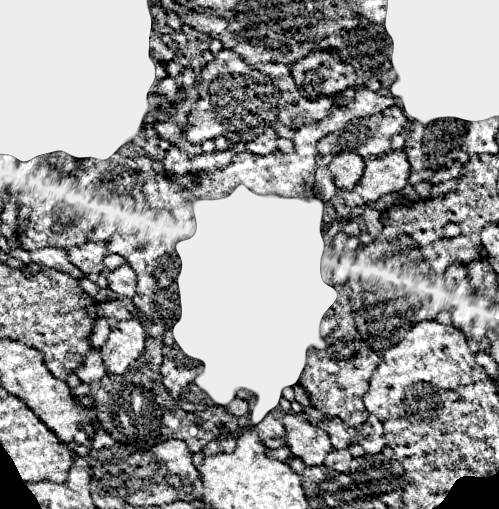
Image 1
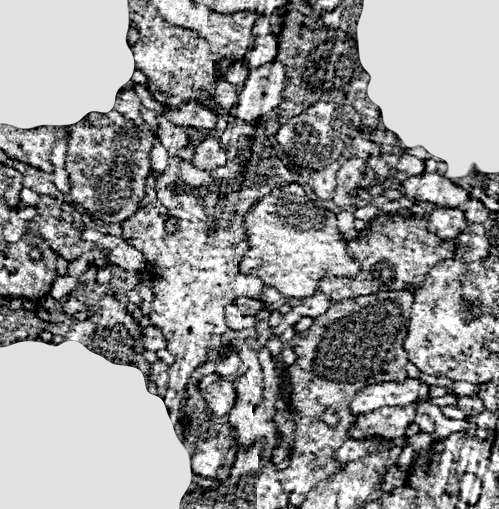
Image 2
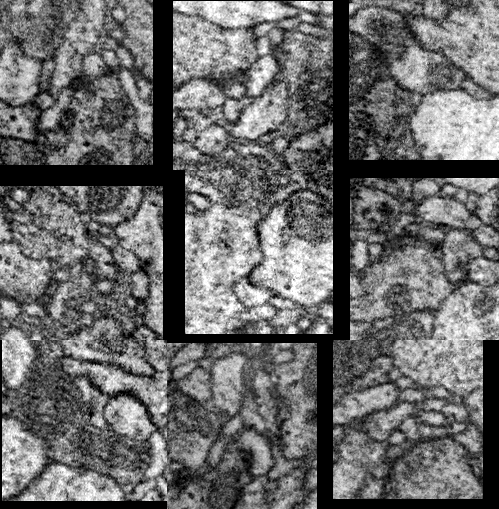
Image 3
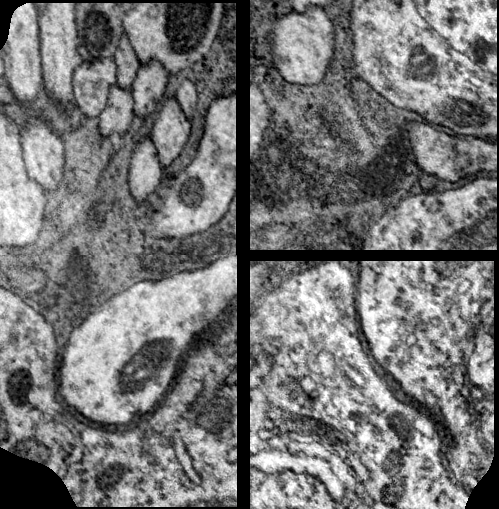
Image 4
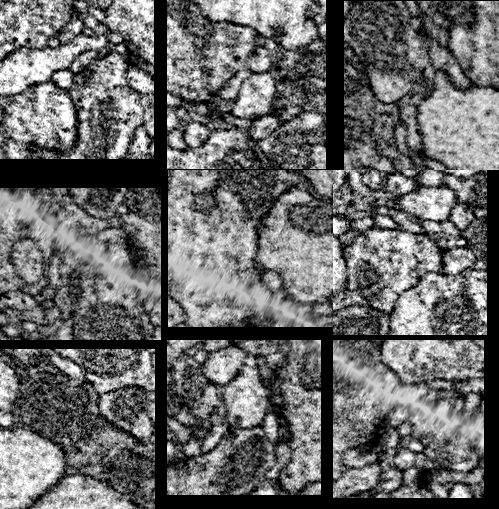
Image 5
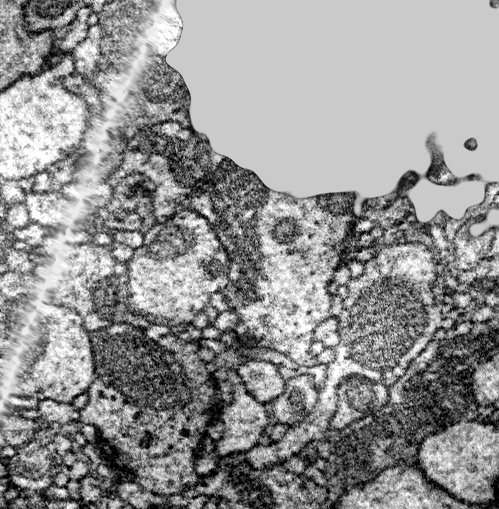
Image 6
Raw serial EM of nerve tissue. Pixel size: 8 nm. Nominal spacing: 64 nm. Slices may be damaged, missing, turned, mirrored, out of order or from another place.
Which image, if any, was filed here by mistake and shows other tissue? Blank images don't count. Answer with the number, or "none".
4

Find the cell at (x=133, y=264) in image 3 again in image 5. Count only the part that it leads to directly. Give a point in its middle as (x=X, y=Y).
(x=119, y=255)

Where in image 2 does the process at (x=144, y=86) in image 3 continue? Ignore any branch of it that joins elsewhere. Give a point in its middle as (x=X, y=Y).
(x=172, y=135)

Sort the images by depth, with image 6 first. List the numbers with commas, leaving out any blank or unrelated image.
6, 5, 1, 2, 3

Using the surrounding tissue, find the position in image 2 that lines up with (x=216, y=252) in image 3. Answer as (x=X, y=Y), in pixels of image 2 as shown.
(x=199, y=275)

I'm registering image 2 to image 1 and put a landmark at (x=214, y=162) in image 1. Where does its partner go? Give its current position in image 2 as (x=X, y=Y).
(x=148, y=287)

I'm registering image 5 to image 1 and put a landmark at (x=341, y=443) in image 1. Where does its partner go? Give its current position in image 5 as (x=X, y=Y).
(x=445, y=229)

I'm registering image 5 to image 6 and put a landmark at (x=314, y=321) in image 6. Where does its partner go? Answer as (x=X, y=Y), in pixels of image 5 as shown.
(x=189, y=305)

